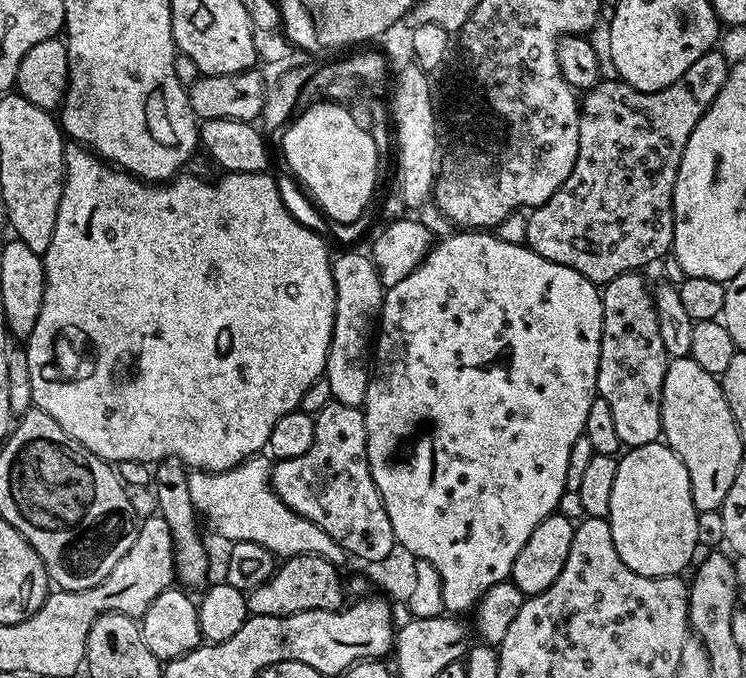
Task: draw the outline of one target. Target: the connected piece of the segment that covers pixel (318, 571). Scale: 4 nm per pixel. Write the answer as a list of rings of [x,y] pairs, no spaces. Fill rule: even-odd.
[[[289,556],[277,567],[273,574],[262,586],[247,593],[248,610],[254,616],[289,616],[302,610],[330,610],[337,611],[345,607],[346,584],[340,581],[341,569],[336,568],[326,558],[321,556]]]

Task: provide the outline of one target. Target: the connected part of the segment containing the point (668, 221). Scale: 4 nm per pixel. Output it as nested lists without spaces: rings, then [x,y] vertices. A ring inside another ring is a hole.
[[[713,50],[702,54],[686,70],[686,74],[680,76],[678,82],[665,84],[657,87],[654,92],[643,92],[628,84],[622,78],[601,79],[593,88],[589,88],[582,96],[580,105],[580,121],[578,122],[578,158],[574,162],[574,170],[570,170],[570,178],[562,182],[560,189],[542,206],[531,209],[527,213],[527,224],[525,226],[525,238],[527,247],[538,253],[542,258],[550,262],[558,262],[562,266],[570,266],[570,270],[578,270],[590,281],[591,284],[603,286],[618,278],[618,274],[626,274],[637,270],[644,270],[647,264],[652,264],[669,255],[672,251],[672,239],[674,238],[674,214],[672,213],[672,199],[674,198],[674,182],[678,178],[678,166],[682,162],[682,154],[686,150],[686,142],[690,142],[690,134],[694,134],[694,126],[698,126],[700,119],[708,112],[708,107],[718,98],[722,86],[726,86],[730,65],[726,57],[719,50]]]

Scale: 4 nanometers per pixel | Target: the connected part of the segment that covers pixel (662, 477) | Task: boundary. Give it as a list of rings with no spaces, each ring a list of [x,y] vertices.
[[[663,442],[627,449],[617,459],[616,465],[618,474],[614,474],[614,491],[610,494],[606,519],[622,562],[643,576],[680,576],[683,568],[693,563],[692,555],[698,552],[698,518],[686,466],[682,466],[678,454]]]

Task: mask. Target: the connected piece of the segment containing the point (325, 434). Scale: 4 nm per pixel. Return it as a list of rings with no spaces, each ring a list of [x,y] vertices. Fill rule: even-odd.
[[[333,399],[316,417],[314,426],[314,442],[310,442],[310,450],[306,454],[298,454],[298,458],[289,460],[276,460],[272,465],[272,489],[302,518],[314,522],[342,550],[346,550],[349,557],[366,559],[370,562],[378,562],[386,558],[398,545],[394,526],[390,526],[390,514],[386,514],[386,506],[378,494],[378,486],[374,486],[374,478],[370,474],[370,462],[368,461],[368,439],[366,438],[366,422],[364,413],[360,408],[346,406],[342,402]]]

